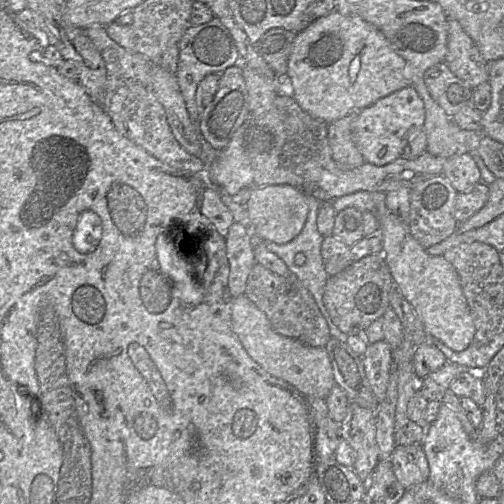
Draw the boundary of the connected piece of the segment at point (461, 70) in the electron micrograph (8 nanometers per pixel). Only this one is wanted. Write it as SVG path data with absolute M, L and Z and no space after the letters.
M455 19L447 20L448 37L445 63L451 72L475 88L489 80L488 62L482 57L472 38Z

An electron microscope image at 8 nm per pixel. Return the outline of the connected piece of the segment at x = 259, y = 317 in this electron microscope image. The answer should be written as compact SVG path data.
M243 294L232 299L231 324L248 355L266 372L287 382L305 397L327 397L335 381L324 348L311 347L276 333L266 315Z

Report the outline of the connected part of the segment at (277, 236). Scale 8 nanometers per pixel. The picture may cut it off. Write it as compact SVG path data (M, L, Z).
M291 185L251 187L245 205L256 235L276 244L286 244L301 232L308 215L308 197Z

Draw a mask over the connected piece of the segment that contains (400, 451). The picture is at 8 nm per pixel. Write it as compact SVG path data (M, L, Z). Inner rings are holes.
M396 444L390 462L397 480L405 489L429 480L429 464L422 444Z

